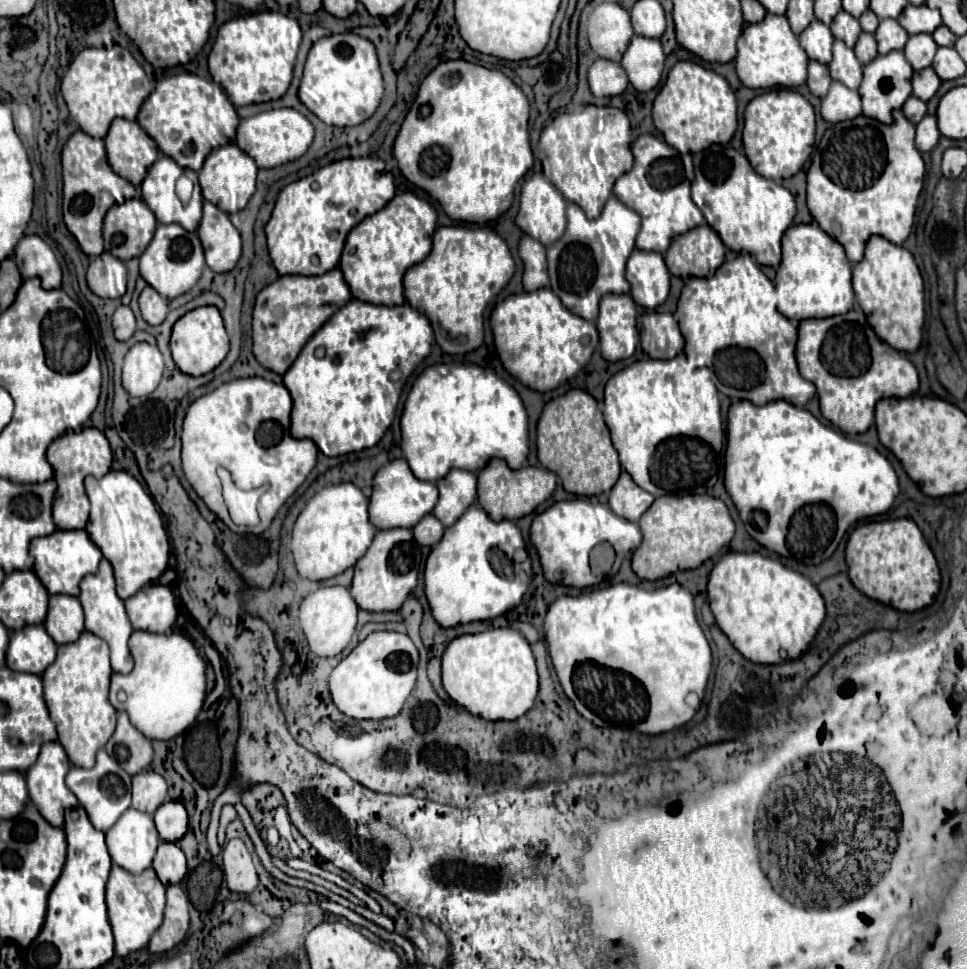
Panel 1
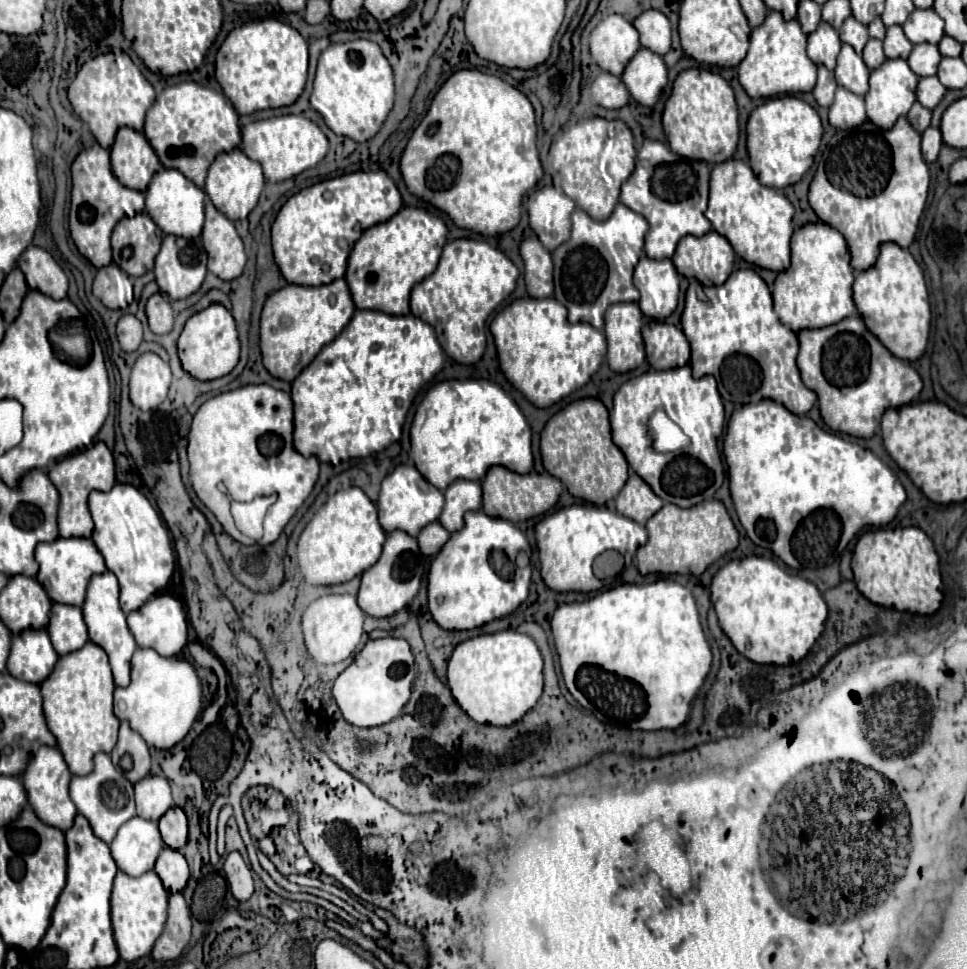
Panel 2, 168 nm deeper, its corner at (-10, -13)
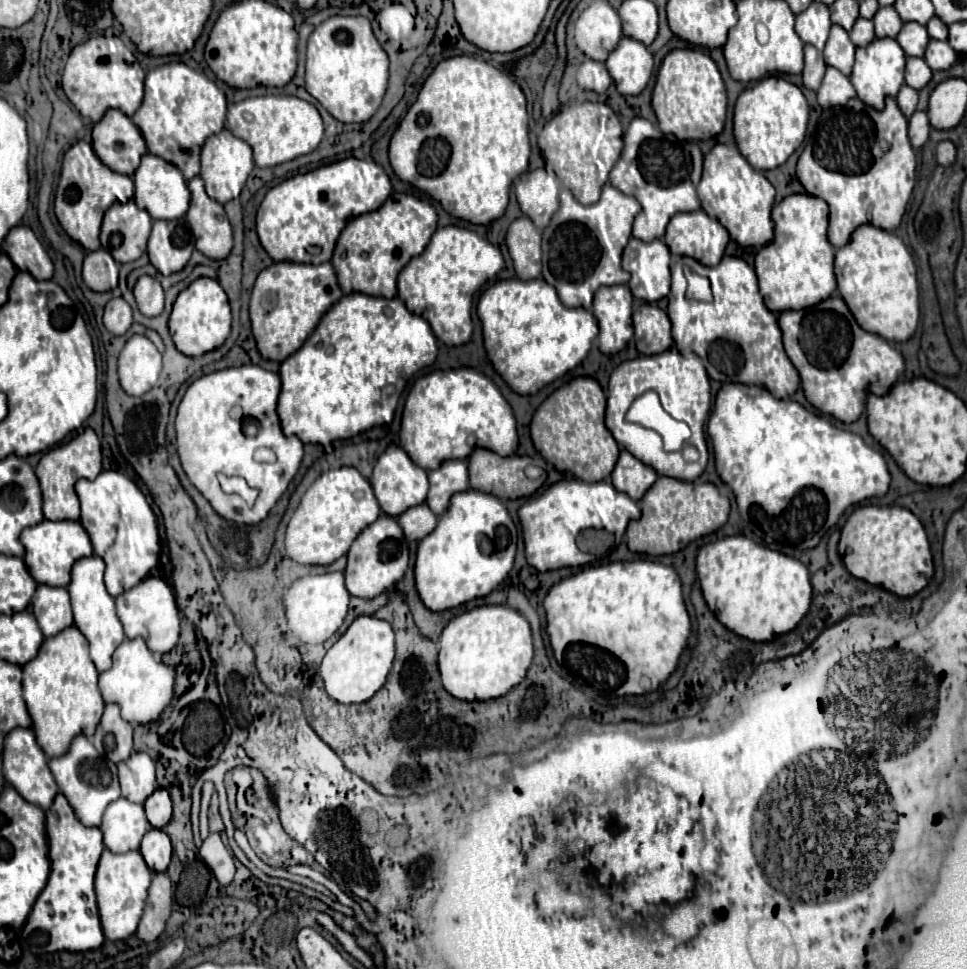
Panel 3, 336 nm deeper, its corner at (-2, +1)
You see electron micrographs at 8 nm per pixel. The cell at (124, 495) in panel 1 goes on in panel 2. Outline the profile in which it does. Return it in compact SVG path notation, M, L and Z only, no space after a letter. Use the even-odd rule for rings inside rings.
M116 484L110 492L98 492L98 490L90 492L88 506L94 518L92 540L98 546L100 554L104 556L106 568L114 572L120 582L120 606L126 614L138 610L152 594L160 592L168 584L174 572L174 550L172 550L168 528L162 522L160 514L154 510L154 506L148 502L148 498L130 484Z

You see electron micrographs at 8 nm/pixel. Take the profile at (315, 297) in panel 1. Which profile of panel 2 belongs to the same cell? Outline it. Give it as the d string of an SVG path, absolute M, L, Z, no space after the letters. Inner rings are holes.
M344 278L318 288L288 284L282 290L274 292L264 304L260 322L260 350L264 368L274 378L292 382L314 360L320 348L342 332L354 312L356 306Z

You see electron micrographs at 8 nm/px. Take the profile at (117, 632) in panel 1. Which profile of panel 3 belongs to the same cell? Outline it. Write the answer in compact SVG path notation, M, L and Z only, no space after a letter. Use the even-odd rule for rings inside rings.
M98 556L80 558L70 570L70 584L66 588L70 592L70 602L72 602L72 612L74 612L74 626L86 636L86 640L90 644L90 660L94 662L98 672L104 672L112 666L112 652L126 638L124 628L122 628L122 624L116 616L114 598L106 592L102 576L104 576L102 558L98 558Z

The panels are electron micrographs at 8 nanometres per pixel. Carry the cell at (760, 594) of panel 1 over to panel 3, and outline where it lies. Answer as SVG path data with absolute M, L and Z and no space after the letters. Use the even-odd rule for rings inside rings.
M726 536L704 544L696 556L696 572L702 596L716 618L738 636L754 642L768 642L792 630L812 602L808 568L800 560L746 536Z

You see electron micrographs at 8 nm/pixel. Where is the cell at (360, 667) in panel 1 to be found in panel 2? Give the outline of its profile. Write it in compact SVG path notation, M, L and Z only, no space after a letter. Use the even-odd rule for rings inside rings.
M372 640L356 654L354 662L336 678L332 694L346 722L358 728L382 726L402 714L402 708L408 704L412 696L416 672L416 660L406 640Z

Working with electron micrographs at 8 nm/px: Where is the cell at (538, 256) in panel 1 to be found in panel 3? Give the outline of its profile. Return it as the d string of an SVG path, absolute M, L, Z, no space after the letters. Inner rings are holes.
M516 218L506 232L506 246L514 260L514 270L518 278L538 278L540 276L540 232L530 222L530 218Z

